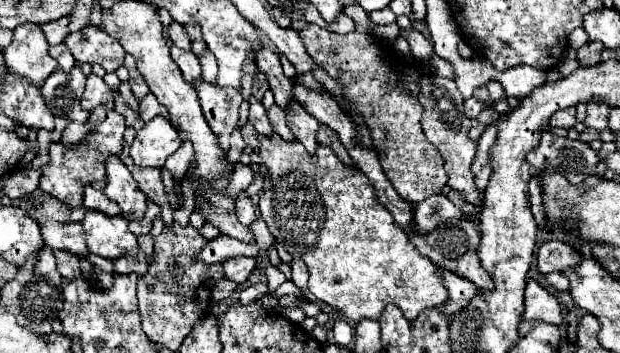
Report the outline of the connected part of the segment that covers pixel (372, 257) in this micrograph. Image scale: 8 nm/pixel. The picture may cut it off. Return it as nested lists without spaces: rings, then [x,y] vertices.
[[[273,105],[267,113],[269,113],[269,121],[271,121],[271,127],[273,127],[275,133],[273,133],[271,137],[261,137],[259,155],[261,155],[263,163],[267,165],[267,169],[269,169],[269,175],[271,175],[271,189],[267,189],[267,191],[261,193],[259,209],[261,209],[261,217],[265,219],[269,231],[271,231],[273,237],[277,239],[277,243],[283,245],[293,257],[301,257],[301,259],[307,263],[309,275],[311,275],[311,277],[309,277],[309,291],[311,291],[311,295],[317,297],[319,301],[325,301],[325,303],[337,307],[337,309],[349,319],[351,325],[357,325],[357,323],[363,321],[363,319],[379,319],[383,307],[389,305],[389,303],[397,305],[409,321],[415,321],[415,317],[419,317],[419,313],[423,313],[425,309],[443,305],[443,303],[447,301],[447,289],[445,289],[445,285],[443,285],[443,275],[437,271],[437,265],[435,265],[435,263],[431,263],[427,257],[423,257],[423,255],[409,243],[407,233],[405,233],[401,227],[397,227],[397,225],[393,223],[391,213],[377,201],[377,197],[375,197],[375,193],[373,193],[373,185],[369,183],[369,179],[365,177],[365,173],[361,173],[359,169],[353,169],[353,167],[345,167],[345,165],[337,159],[337,155],[333,153],[331,148],[322,144],[318,145],[315,157],[311,157],[311,155],[305,151],[305,147],[303,147],[303,145],[295,139],[295,135],[291,133],[291,129],[289,129],[289,125],[287,125],[287,111],[285,111],[285,109],[279,109],[279,105]]]

